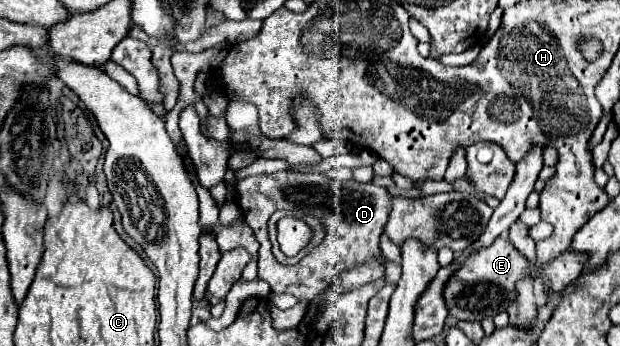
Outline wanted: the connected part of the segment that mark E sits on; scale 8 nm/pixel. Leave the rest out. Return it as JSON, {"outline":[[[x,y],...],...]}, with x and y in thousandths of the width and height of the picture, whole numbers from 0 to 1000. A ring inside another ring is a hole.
{"outline":[[[805,679],[789,714],[779,714],[766,731],[760,731],[740,777],[721,806],[715,829],[715,864],[724,893],[724,905],[740,922],[740,928],[776,928],[779,916],[798,916],[802,905],[815,899],[834,858],[831,824],[840,812],[847,795],[853,795],[860,766],[847,737],[840,737],[818,679]],[[785,835],[785,841],[779,841]],[[805,835],[805,841],[792,841]]]}

